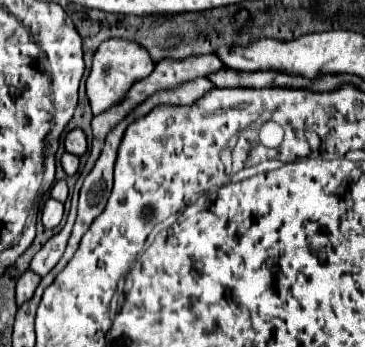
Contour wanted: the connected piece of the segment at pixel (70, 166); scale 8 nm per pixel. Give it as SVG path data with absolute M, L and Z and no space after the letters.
M63 153L61 155L61 167L65 169L65 173L67 175L73 175L73 173L77 173L77 169L79 169L79 159L73 155L73 153Z

